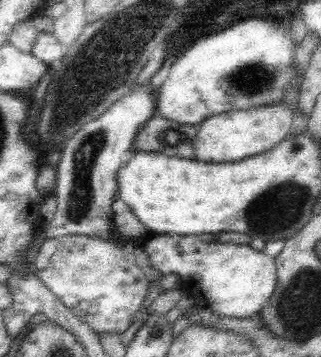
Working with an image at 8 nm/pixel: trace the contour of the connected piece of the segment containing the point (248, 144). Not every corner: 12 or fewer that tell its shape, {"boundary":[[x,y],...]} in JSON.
{"boundary":[[285,102],[197,125],[196,159],[251,159],[287,139]]}

